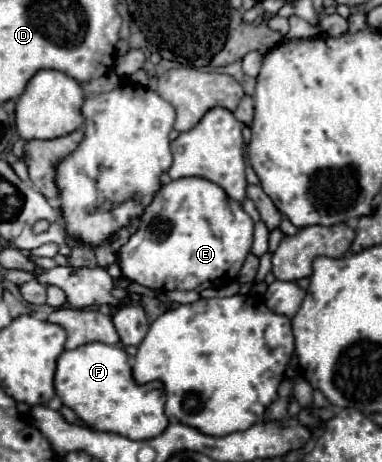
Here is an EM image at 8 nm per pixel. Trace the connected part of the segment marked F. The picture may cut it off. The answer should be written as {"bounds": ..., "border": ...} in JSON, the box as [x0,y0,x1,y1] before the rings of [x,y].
{"bounds":[54,343,168,441],"border":[[[86,343],[78,349],[64,351],[58,359],[54,385],[62,403],[76,411],[76,415],[96,431],[110,431],[142,441],[158,437],[168,425],[164,415],[166,401],[160,383],[136,383],[124,347]]]}

